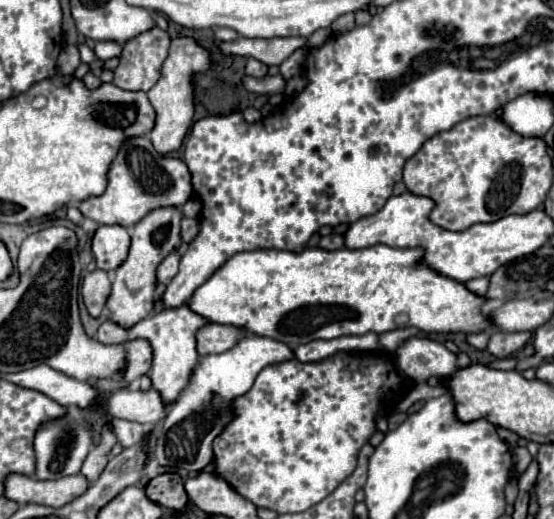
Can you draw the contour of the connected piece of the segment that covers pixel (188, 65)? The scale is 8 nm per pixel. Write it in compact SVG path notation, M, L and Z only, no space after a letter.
M181 37L181 39L173 39L171 41L171 49L169 49L169 57L163 63L163 71L161 71L161 79L147 91L149 103L155 109L155 125L149 131L149 139L155 147L155 151L159 155L169 155L173 151L177 151L185 139L185 135L189 133L191 125L193 125L193 85L191 85L191 75L199 73L199 71L207 71L211 65L209 61L209 53L205 49L201 49L193 39L189 37Z

